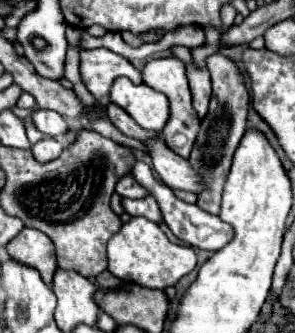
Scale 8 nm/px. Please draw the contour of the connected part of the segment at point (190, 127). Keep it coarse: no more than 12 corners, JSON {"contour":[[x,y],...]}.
{"contour":[[178,58],[144,66],[142,80],[170,100],[162,138],[182,158],[200,118]]}

